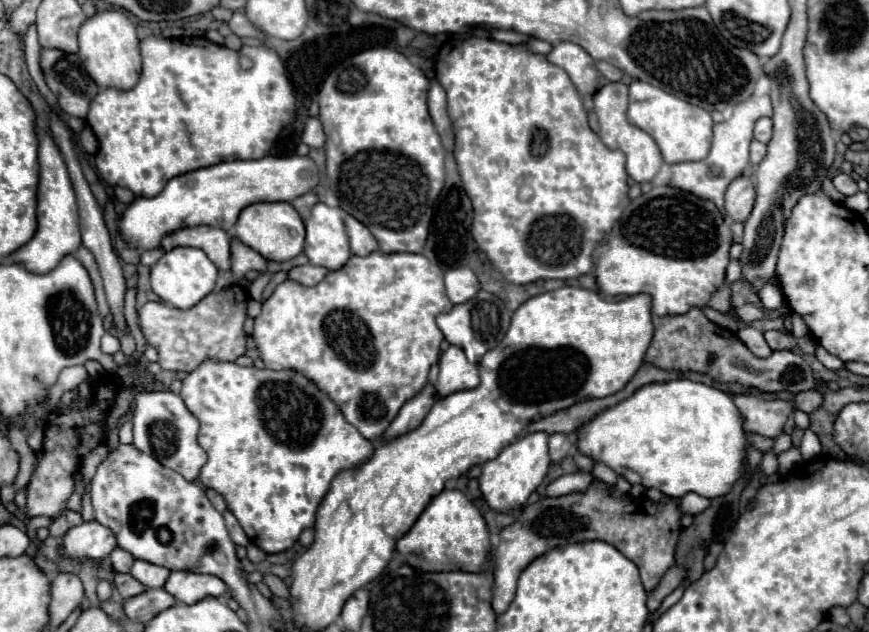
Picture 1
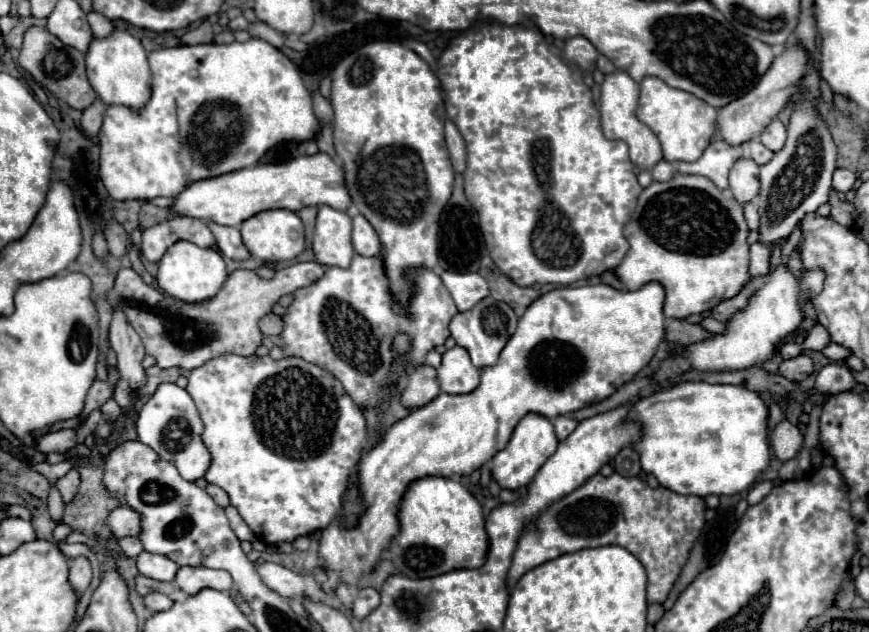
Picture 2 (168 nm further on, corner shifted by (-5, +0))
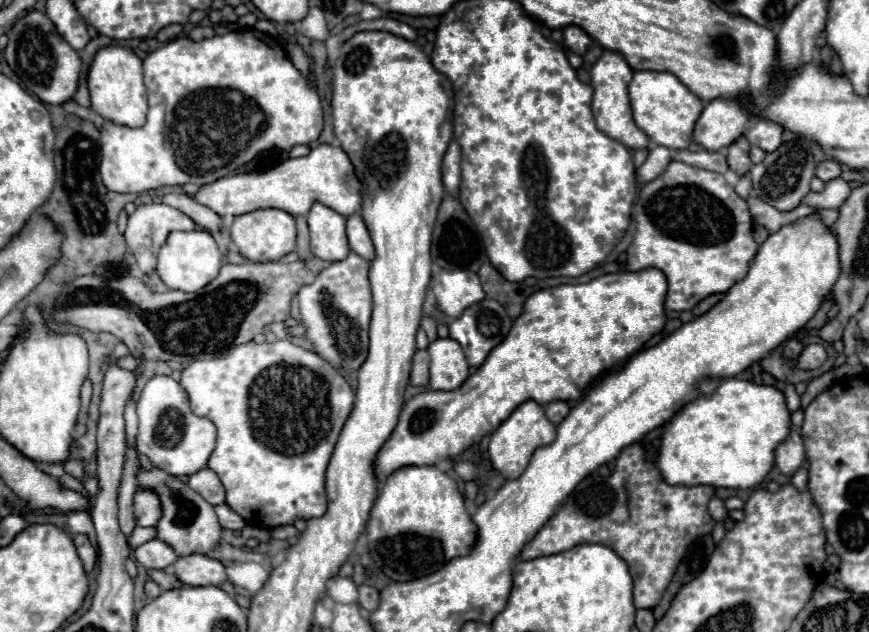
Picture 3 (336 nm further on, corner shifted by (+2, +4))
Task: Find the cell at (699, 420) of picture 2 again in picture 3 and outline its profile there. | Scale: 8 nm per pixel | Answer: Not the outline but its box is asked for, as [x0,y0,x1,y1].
[656,378,790,488]

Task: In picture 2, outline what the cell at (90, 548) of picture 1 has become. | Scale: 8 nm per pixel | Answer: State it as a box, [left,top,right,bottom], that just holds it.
[107,506,141,538]

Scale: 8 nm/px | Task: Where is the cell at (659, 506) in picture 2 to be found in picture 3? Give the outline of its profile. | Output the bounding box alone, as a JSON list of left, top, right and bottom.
[518,444,714,608]

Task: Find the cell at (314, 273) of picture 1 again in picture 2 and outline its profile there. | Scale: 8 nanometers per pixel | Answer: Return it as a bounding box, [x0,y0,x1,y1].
[105,262,325,370]

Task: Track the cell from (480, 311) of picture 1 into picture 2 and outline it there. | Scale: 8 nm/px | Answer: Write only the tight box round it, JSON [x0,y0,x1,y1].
[449,296,517,368]

